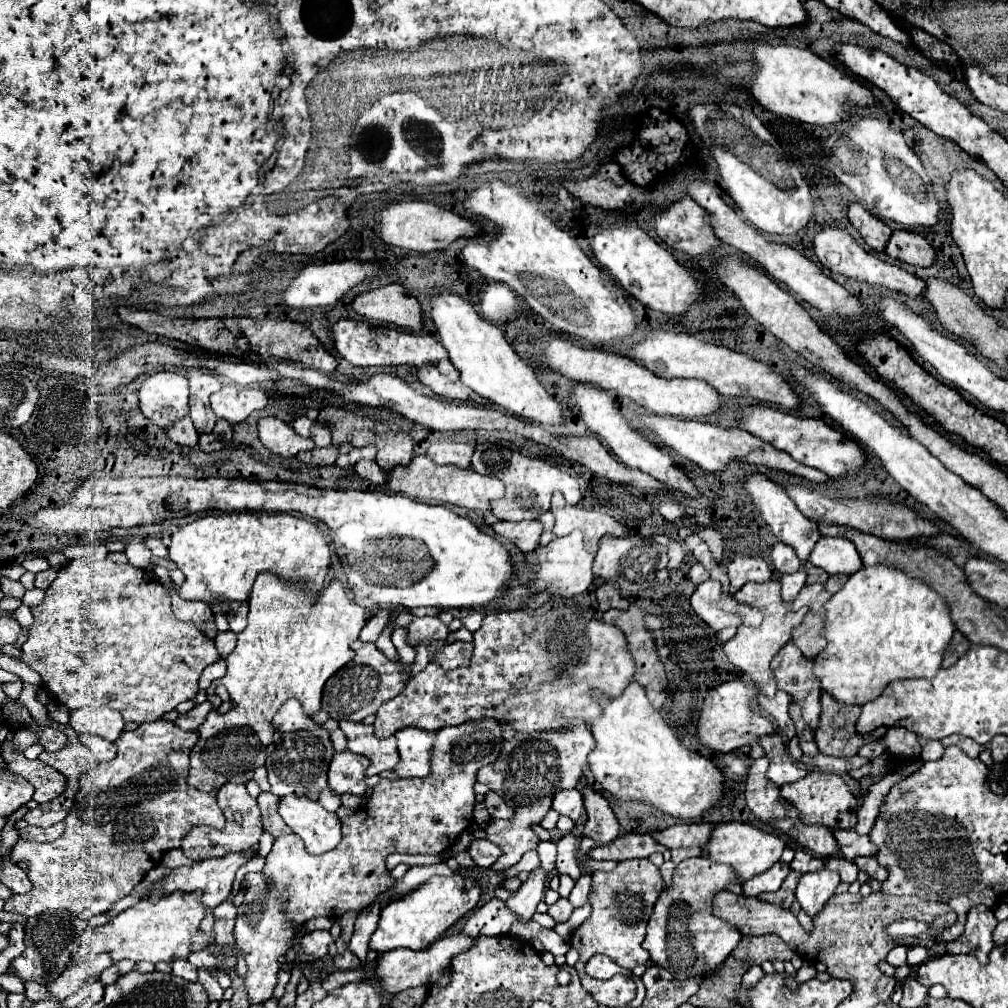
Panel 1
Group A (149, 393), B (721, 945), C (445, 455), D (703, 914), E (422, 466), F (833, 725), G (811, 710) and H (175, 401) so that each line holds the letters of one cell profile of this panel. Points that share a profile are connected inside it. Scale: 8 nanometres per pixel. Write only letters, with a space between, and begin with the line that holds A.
A H
B D
C
E
F
G

